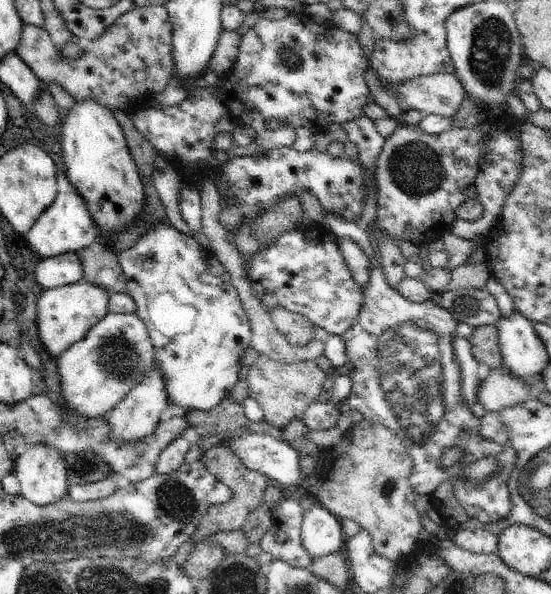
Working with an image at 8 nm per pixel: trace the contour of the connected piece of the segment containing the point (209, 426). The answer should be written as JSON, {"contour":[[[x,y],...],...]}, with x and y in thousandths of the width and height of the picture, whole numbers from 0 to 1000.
{"contour":[[[408,670],[390,687],[377,692],[343,690],[338,700],[354,737],[387,734],[401,727],[423,727],[454,715],[441,692],[441,682],[423,675],[421,670]]]}

